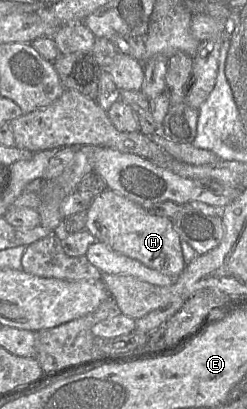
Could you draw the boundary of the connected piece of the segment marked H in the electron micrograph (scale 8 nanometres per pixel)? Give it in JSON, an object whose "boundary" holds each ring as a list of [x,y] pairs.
{"boundary":[[[110,189],[93,198],[86,210],[85,230],[114,251],[170,277],[176,278],[186,266],[180,237],[173,229],[171,219],[152,215]]]}

